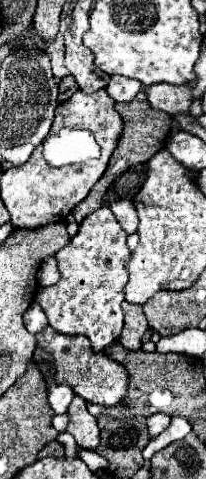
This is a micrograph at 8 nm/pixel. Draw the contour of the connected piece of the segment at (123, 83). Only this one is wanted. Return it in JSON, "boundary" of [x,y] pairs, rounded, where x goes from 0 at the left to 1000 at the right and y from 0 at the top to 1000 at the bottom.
{"boundary":[[[544,159],[515,180],[515,192],[563,213],[631,213],[680,188],[689,188],[689,171],[641,163],[592,163],[592,159]]]}

